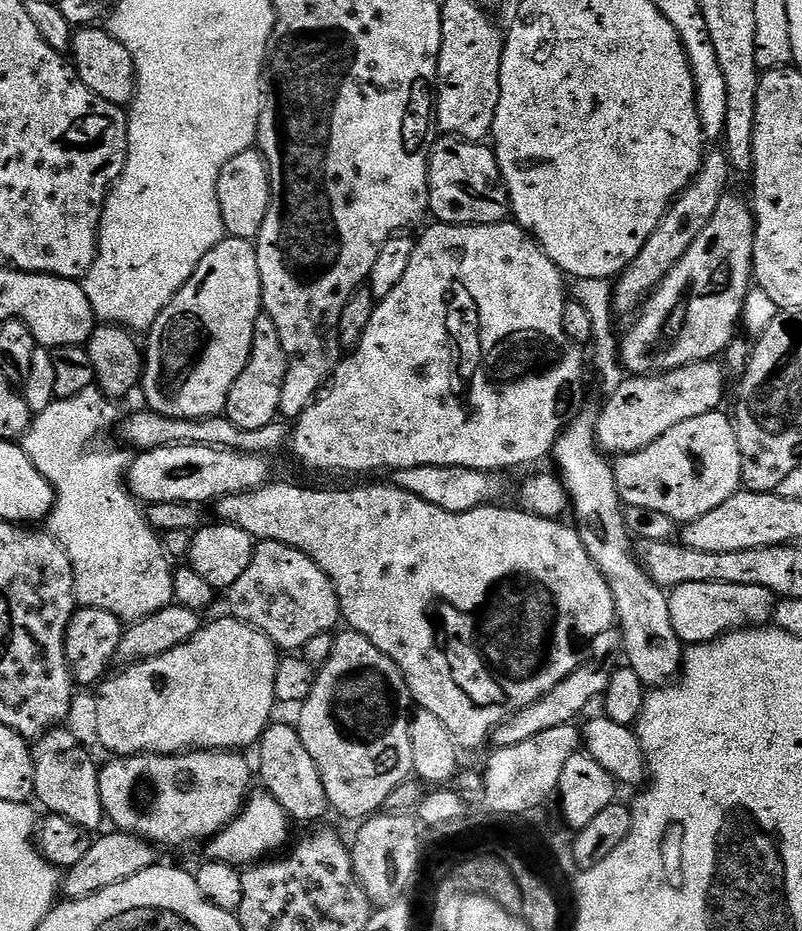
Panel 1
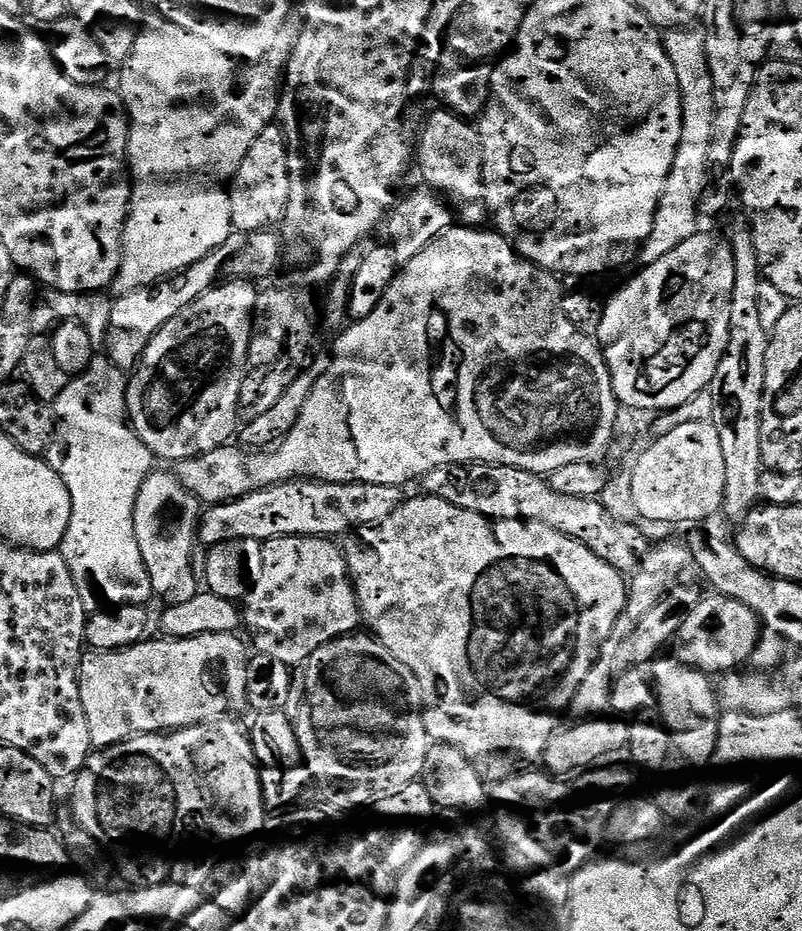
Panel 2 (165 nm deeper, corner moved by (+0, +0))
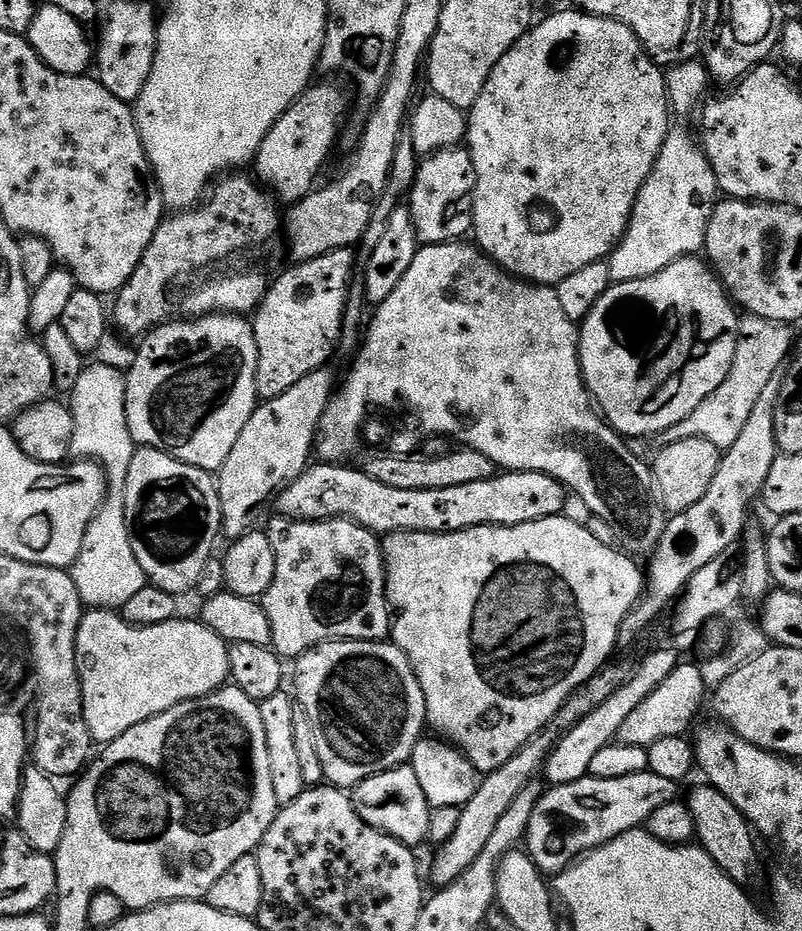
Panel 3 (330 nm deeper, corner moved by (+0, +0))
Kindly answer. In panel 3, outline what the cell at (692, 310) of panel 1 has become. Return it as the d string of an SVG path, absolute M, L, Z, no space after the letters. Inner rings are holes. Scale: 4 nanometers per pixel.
M684 256L678 262L666 266L666 270L650 278L631 280L621 284L613 283L612 287L606 290L606 294L598 298L598 306L590 310L590 314L579 325L578 331L580 334L580 369L584 375L584 385L588 387L588 393L592 395L604 419L614 431L619 432L625 438L633 438L632 436L656 438L660 433L678 426L678 422L690 418L690 414L694 414L694 410L698 410L698 406L702 406L702 402L706 402L706 398L710 398L710 394L714 394L714 390L718 390L718 386L726 382L726 374L730 374L736 357L736 343L740 341L740 316L715 271L703 259L696 256Z

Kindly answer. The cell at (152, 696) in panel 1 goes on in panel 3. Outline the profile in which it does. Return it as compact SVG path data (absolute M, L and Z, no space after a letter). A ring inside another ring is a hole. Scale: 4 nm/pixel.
M88 610L80 619L80 625L76 631L76 662L78 664L78 678L82 686L82 706L84 707L84 717L86 718L86 726L90 730L93 741L97 745L103 746L114 742L114 738L122 738L122 734L126 734L126 730L130 730L134 726L138 726L142 722L146 722L150 718L154 718L158 714L162 714L166 710L170 710L174 706L178 706L187 700L197 700L206 694L216 692L219 688L225 687L229 683L230 677L228 670L230 668L230 658L228 657L228 644L218 634L214 634L214 630L210 630L199 619L183 620L177 618L170 622L162 622L158 626L134 626L124 621L123 615L117 614L112 610Z

